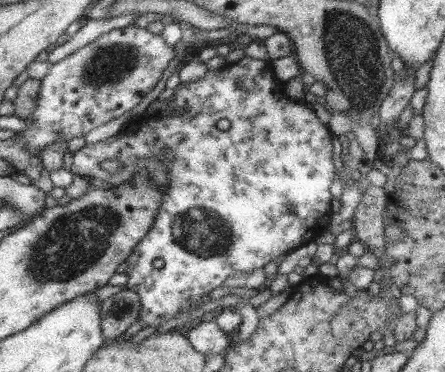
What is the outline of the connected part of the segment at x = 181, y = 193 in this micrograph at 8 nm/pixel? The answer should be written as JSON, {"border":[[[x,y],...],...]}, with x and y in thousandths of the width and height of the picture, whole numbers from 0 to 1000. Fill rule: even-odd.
{"border":[[[551,148],[537,164],[508,175],[490,188],[470,185],[458,207],[429,223],[404,220],[393,237],[393,250],[378,269],[382,280],[375,296],[351,306],[348,312],[319,317],[319,341],[315,347],[279,366],[245,368],[234,379],[202,384],[189,390],[178,406],[164,417],[164,444],[157,457],[169,470],[196,476],[216,473],[225,484],[234,484],[252,497],[274,495],[299,481],[301,470],[312,465],[308,441],[326,425],[351,417],[357,438],[371,441],[375,470],[380,473],[380,495],[375,505],[362,505],[366,516],[364,543],[357,548],[357,567],[348,581],[344,610],[330,624],[330,632],[308,656],[297,685],[281,699],[285,718],[281,737],[288,737],[285,755],[274,766],[279,777],[292,777],[306,785],[315,798],[315,833],[308,860],[321,871],[321,882],[333,876],[364,876],[378,860],[404,849],[404,844],[422,844],[431,833],[447,828],[454,815],[447,806],[461,790],[472,790],[481,774],[494,774],[510,755],[515,742],[535,737],[537,731],[566,731],[591,720],[598,710],[607,710],[611,699],[647,685],[658,675],[685,661],[694,651],[703,651],[715,634],[728,629],[742,605],[742,586],[748,575],[742,540],[748,527],[742,522],[742,500],[755,478],[755,452],[746,433],[746,368],[748,363],[735,344],[735,336],[719,328],[708,301],[697,296],[690,277],[661,277],[638,258],[636,223],[618,207],[607,164],[589,159],[571,159]],[[490,323],[517,323],[517,344],[512,349],[494,349],[485,333]],[[234,430],[265,430],[274,452],[258,465],[247,465],[225,449],[225,435]]]}

